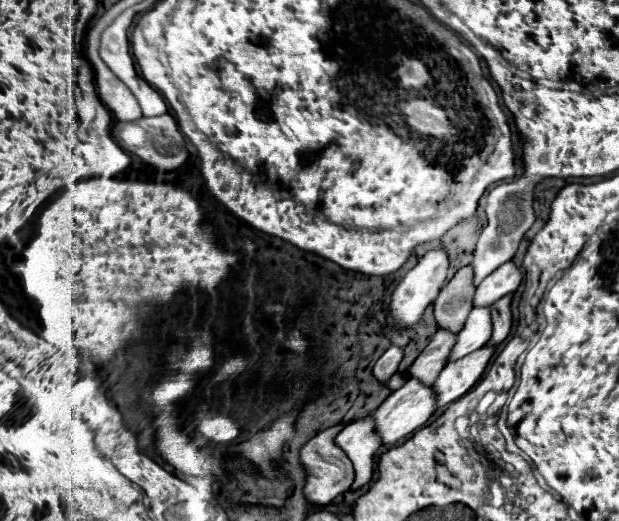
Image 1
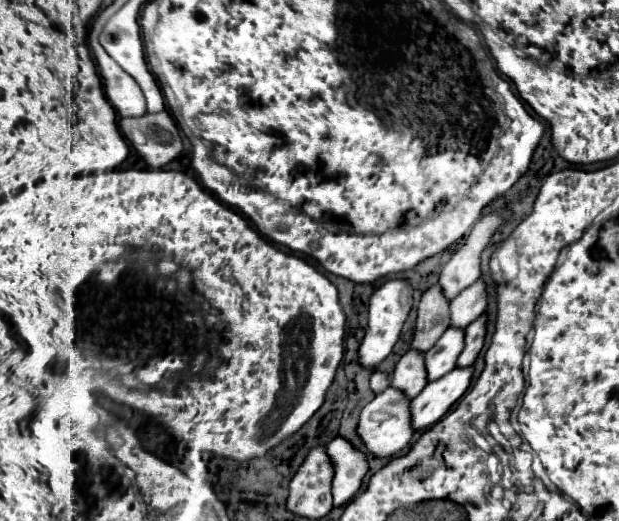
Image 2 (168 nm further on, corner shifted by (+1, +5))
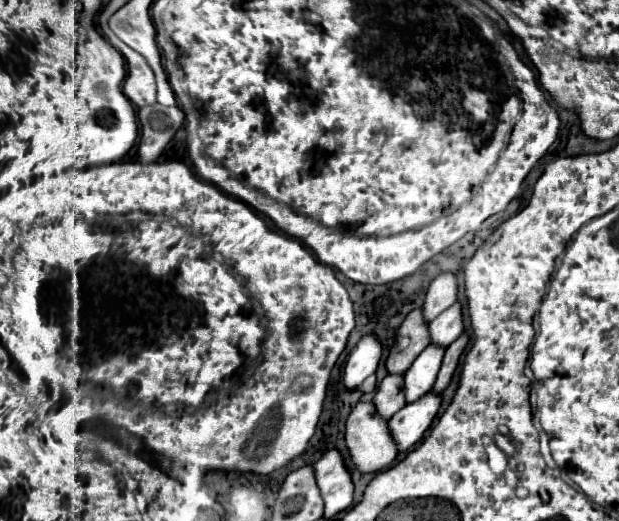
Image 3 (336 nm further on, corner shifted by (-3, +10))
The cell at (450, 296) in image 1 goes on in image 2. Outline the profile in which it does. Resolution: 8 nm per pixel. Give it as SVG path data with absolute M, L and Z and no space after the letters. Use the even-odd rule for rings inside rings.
M439 285L429 287L417 307L417 327L411 347L419 351L429 351L435 341L443 335L443 331L451 323L451 311L449 311L449 299L441 293Z

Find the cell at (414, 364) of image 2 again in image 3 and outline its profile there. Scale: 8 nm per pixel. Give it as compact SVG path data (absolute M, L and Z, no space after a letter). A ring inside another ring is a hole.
M385 376L377 386L373 406L383 420L389 420L405 406L405 396L401 394L401 378L403 376Z

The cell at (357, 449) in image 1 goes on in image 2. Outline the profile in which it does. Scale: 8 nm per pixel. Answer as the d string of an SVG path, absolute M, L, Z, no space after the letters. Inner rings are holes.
M335 437L327 445L327 453L333 459L337 471L333 479L333 505L345 505L361 487L369 473L367 455L351 445L345 437Z

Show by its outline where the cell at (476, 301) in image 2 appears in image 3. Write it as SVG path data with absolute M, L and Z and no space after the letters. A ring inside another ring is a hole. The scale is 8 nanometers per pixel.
M455 302L449 310L445 310L433 322L429 322L429 336L431 336L431 344L435 346L447 348L461 334L463 334L463 316L459 302Z

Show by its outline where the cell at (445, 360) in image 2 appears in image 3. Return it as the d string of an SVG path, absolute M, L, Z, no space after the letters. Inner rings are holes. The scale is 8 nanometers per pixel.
M427 346L423 354L415 360L415 364L411 364L411 368L405 372L403 392L407 404L419 400L421 396L425 396L425 392L431 390L441 368L443 352L445 350L437 350L437 346Z

